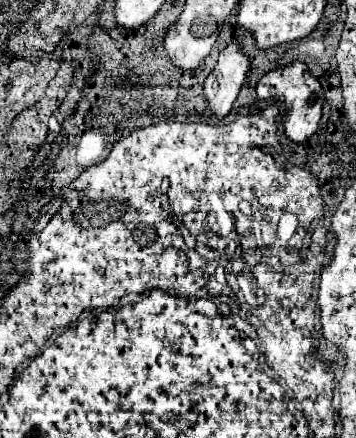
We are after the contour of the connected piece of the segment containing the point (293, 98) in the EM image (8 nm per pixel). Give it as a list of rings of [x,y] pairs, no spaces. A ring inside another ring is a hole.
[[[300,61],[270,71],[266,73],[258,85],[256,85],[256,93],[260,99],[280,99],[284,103],[284,113],[282,113],[282,123],[284,123],[284,133],[290,141],[294,143],[304,143],[308,141],[316,131],[318,131],[318,123],[320,123],[320,111],[322,111],[322,103],[324,103],[324,93],[322,87],[318,83],[316,77],[310,75],[308,67]]]

